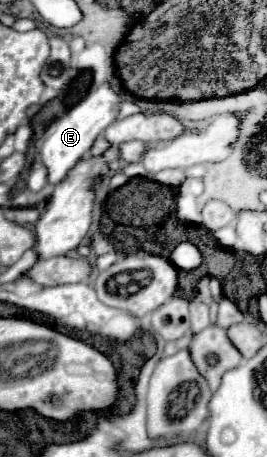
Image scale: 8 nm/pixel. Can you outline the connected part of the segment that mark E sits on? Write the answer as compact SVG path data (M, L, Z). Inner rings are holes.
M105 83L99 89L90 91L82 101L47 127L45 135L37 143L37 155L47 169L47 183L61 183L67 177L67 173L75 167L75 163L83 159L83 155L90 153L95 139L117 119L119 105L121 97Z

